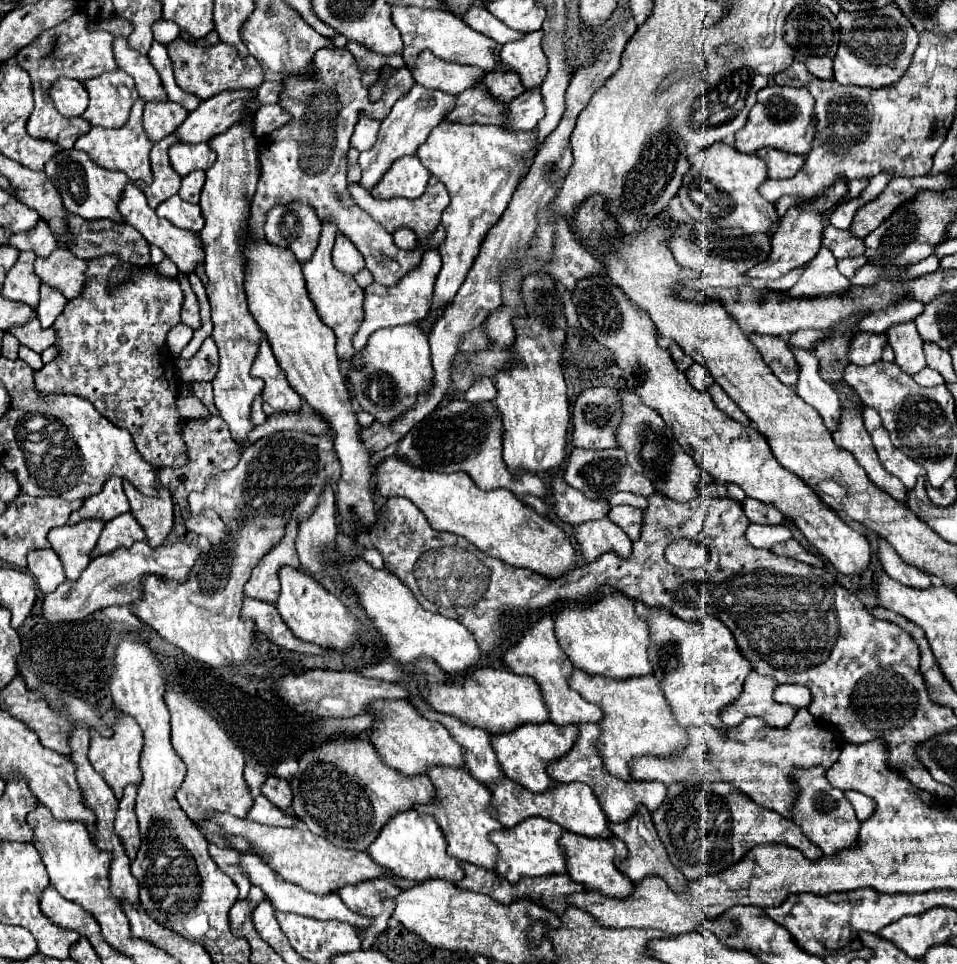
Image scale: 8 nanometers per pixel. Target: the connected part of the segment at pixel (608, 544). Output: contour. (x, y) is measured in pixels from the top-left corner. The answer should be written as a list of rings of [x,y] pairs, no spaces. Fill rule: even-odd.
[[[609,518],[579,524],[575,528],[575,538],[587,562],[597,560],[605,552],[615,552],[623,560],[631,556],[631,540]]]

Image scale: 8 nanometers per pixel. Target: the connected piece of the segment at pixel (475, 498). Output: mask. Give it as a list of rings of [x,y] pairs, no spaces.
[[[391,456],[391,458],[385,458],[385,462],[377,470],[375,494],[385,496],[385,498],[391,498],[391,496],[409,498],[427,516],[429,524],[435,530],[459,534],[465,540],[469,540],[471,544],[475,544],[479,550],[483,550],[485,554],[499,558],[511,566],[533,570],[549,580],[563,578],[565,574],[569,574],[575,568],[577,556],[575,556],[575,550],[573,550],[569,538],[565,536],[565,532],[559,526],[555,526],[551,520],[539,516],[531,506],[523,504],[513,492],[507,492],[507,488],[497,488],[497,490],[485,492],[485,490],[477,488],[477,484],[473,484],[473,480],[467,474],[461,474],[461,472],[441,474],[441,472],[431,472],[431,470],[419,470],[419,468],[409,466],[405,460]]]

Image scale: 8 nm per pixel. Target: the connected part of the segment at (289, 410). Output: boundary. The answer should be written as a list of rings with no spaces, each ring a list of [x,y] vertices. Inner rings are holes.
[[[267,340],[261,342],[259,354],[253,362],[251,374],[255,378],[265,380],[265,388],[263,388],[263,410],[267,416],[271,414],[293,414],[301,410],[301,398],[297,396],[297,392],[293,392],[293,388],[289,386],[285,372],[281,370],[281,366],[277,364]]]

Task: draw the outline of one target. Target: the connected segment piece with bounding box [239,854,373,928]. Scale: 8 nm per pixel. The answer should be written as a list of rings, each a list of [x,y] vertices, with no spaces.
[[[241,854],[241,862],[239,862],[239,868],[241,872],[249,878],[249,882],[253,886],[259,886],[267,900],[271,902],[271,906],[275,910],[281,910],[281,912],[295,912],[295,914],[301,914],[301,916],[311,916],[311,918],[317,918],[317,920],[339,920],[339,922],[347,922],[347,924],[353,924],[355,928],[369,928],[373,924],[373,918],[371,916],[361,916],[357,912],[351,912],[343,900],[339,898],[337,892],[329,892],[329,894],[313,894],[313,892],[307,892],[295,884],[289,884],[285,880],[281,880],[281,876],[277,876],[269,866],[265,866],[257,856],[251,856],[251,854]]]

